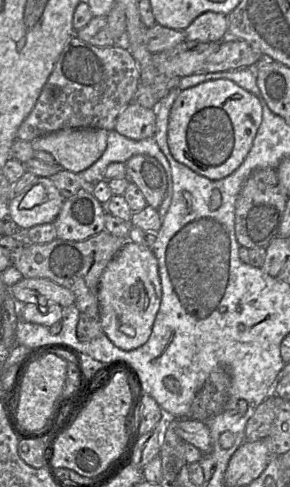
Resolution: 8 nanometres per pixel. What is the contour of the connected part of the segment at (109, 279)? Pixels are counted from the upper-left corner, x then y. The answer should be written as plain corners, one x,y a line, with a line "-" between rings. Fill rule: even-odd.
130,240
126,241
100,277
98,306
103,333
124,351
139,348
150,337
161,298
158,262
152,250

